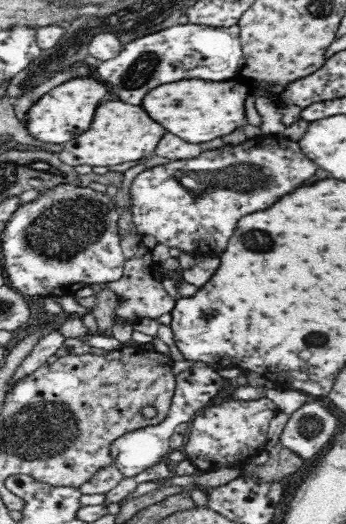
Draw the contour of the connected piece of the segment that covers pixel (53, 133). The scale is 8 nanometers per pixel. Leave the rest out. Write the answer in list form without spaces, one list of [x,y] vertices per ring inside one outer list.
[[[96,76],[91,78],[77,77],[45,92],[37,102],[27,110],[23,120],[24,128],[31,137],[41,143],[65,144],[73,137],[89,130],[97,104],[108,98],[109,87]]]

